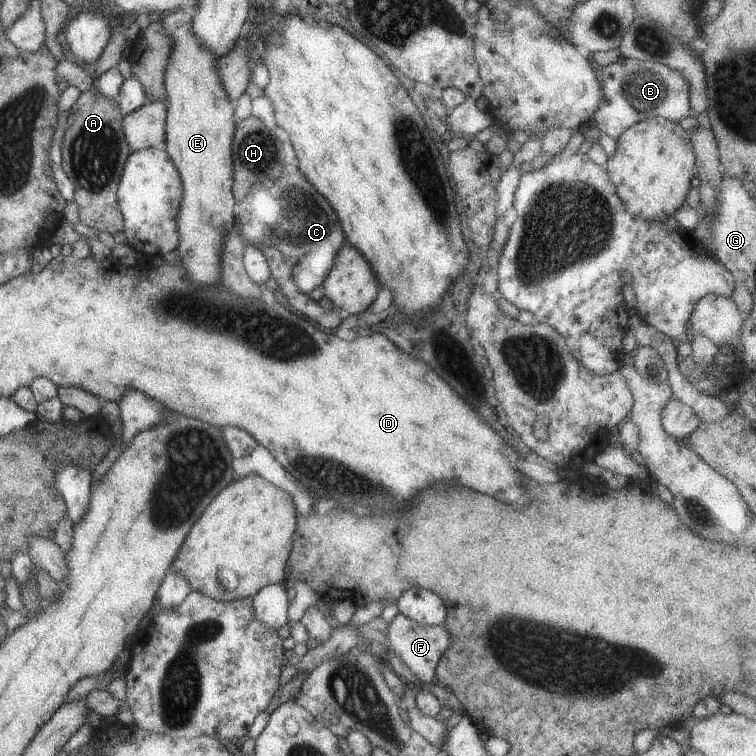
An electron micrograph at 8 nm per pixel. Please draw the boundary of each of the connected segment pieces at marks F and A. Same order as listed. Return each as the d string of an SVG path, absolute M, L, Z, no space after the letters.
M397 613L397 616L387 626L385 638L388 648L407 665L419 682L427 684L435 680L435 666L449 646L449 634L444 626L421 626L407 616Z
M91 87L79 95L71 105L64 128L61 142L61 166L65 176L74 186L74 202L78 206L78 222L89 226L95 233L108 232L111 235L121 233L124 229L122 215L119 212L118 198L116 195L119 178L130 150L121 132L122 114L119 112L118 103L105 98L97 87Z

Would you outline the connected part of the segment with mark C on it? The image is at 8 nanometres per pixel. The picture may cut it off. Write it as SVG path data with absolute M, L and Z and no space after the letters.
M283 165L283 172L277 180L263 180L255 182L245 193L245 198L235 204L235 230L248 244L265 244L276 248L282 256L293 260L291 274L297 290L306 295L316 286L323 285L324 278L329 268L335 262L337 250L346 243L339 219L335 211L311 183L303 176L303 173L294 165Z

